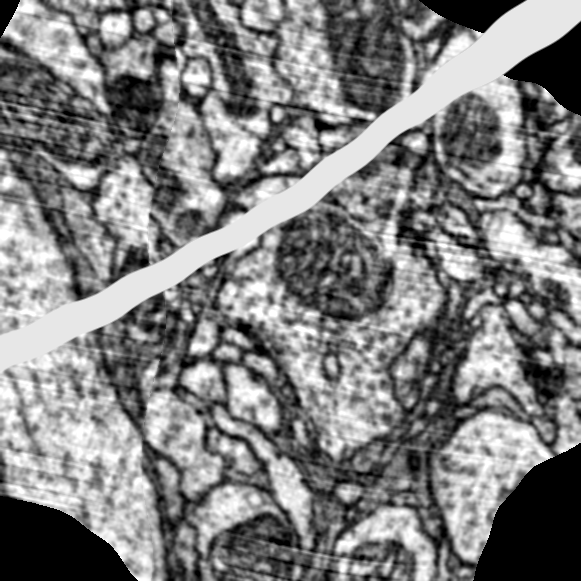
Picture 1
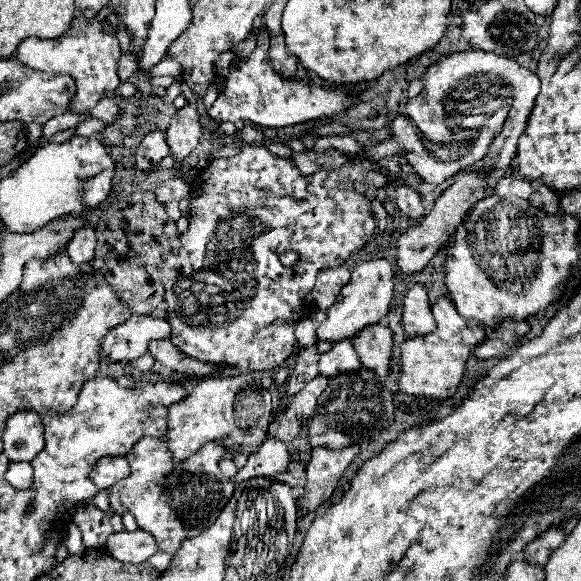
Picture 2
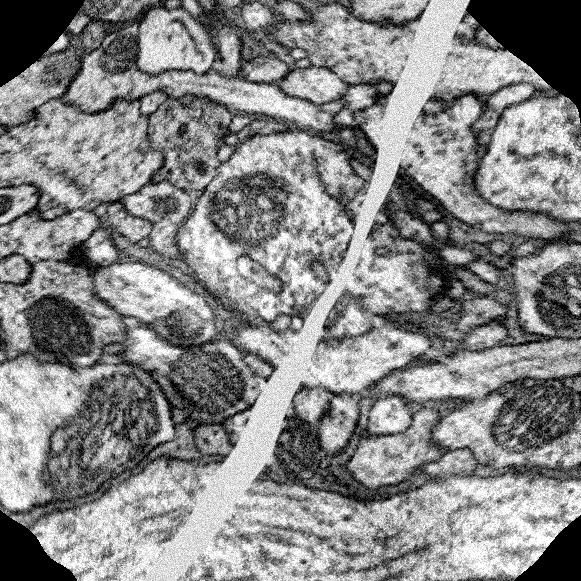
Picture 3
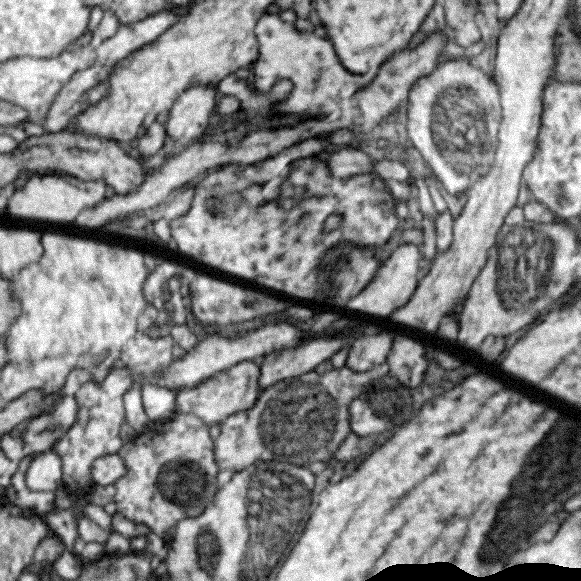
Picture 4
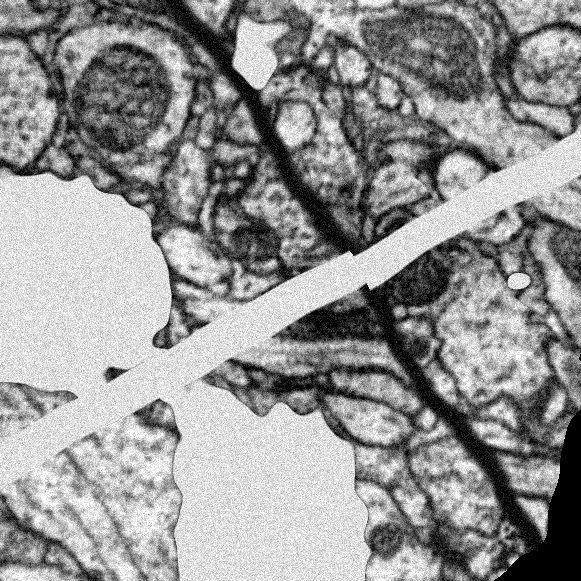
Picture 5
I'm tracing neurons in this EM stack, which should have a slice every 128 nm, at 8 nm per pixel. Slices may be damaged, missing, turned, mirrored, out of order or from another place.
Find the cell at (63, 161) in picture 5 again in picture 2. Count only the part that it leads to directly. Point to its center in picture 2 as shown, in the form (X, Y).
(544, 198)

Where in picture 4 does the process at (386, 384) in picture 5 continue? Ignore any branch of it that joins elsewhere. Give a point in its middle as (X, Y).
(214, 401)

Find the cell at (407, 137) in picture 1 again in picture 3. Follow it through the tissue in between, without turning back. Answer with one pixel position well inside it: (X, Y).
(149, 104)

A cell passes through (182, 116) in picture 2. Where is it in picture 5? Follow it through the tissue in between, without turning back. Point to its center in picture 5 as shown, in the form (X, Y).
(356, 70)

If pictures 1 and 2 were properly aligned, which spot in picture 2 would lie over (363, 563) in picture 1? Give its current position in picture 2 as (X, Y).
(453, 145)

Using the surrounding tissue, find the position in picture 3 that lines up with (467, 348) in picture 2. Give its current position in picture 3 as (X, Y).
(413, 459)

